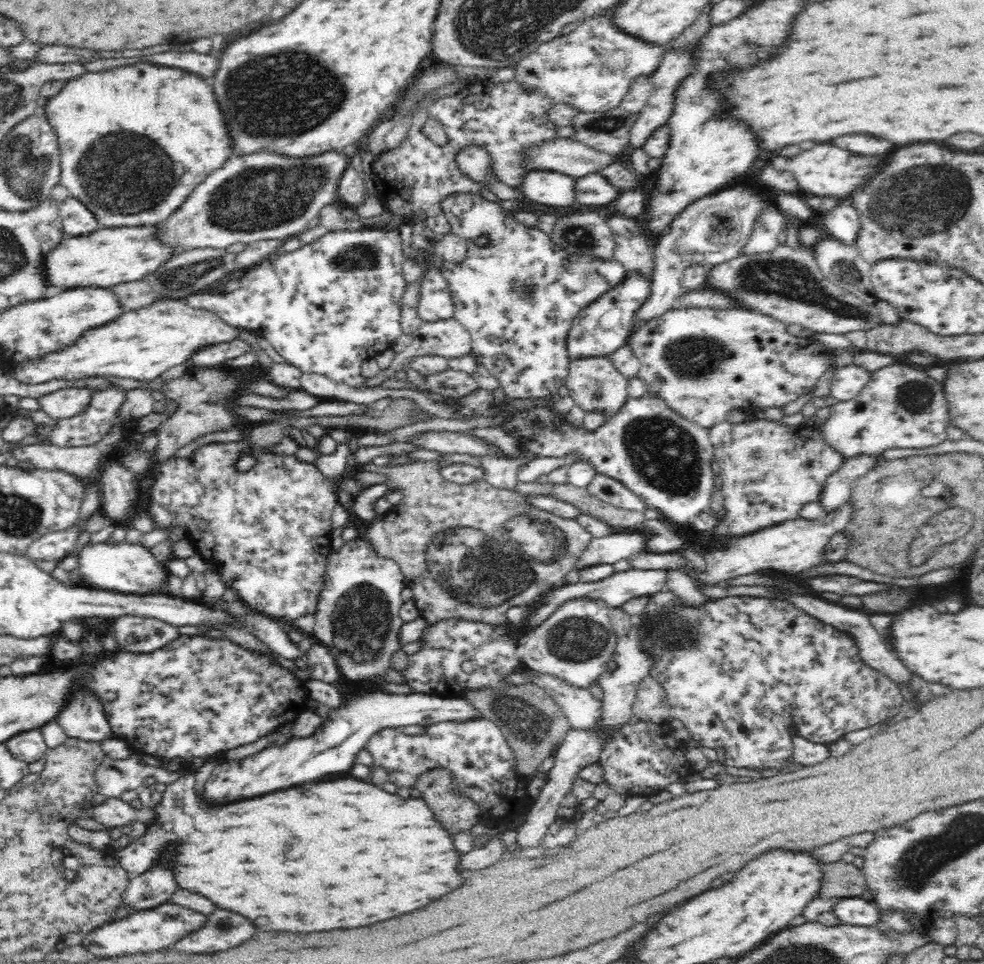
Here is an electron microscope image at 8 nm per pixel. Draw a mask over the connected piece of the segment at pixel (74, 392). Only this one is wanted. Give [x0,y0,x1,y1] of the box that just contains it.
[37,388,93,420]

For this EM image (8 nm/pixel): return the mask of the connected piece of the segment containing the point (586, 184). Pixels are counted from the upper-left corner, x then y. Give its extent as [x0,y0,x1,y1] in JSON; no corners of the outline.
[575,173,622,208]

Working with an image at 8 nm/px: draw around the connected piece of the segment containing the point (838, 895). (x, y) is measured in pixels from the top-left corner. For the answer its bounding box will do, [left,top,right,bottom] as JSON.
[819,861,866,899]

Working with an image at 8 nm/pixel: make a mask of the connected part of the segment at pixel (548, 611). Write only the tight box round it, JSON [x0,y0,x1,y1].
[527,569,667,628]

